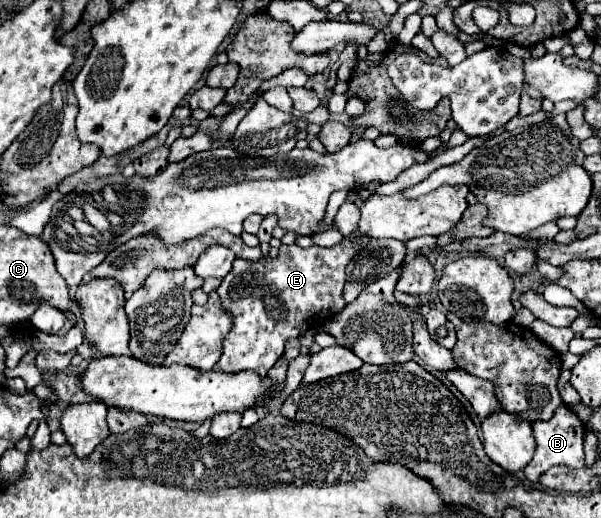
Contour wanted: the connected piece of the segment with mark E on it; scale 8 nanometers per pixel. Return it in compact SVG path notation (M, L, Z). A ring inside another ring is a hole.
M340 241L334 247L308 247L302 249L296 243L294 245L282 245L280 253L276 259L264 257L260 261L244 261L236 259L230 273L224 277L222 285L218 287L218 295L222 297L224 309L232 311L234 315L234 327L224 339L224 353L216 365L220 371L246 371L252 369L258 375L266 377L266 373L274 367L274 363L282 357L284 353L284 343L290 337L298 337L302 331L314 327L322 327L324 321L336 313L340 313L346 305L342 297L342 287L344 287L344 269L348 261L358 253L358 243L354 241ZM272 311L278 311L280 319L272 317Z

